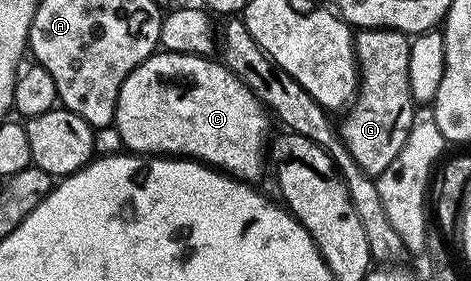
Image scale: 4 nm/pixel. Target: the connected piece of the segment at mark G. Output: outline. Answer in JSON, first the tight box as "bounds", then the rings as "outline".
{"bounds":[339,29,415,176],"outline":[[[358,29],[353,39],[355,66],[365,87],[349,110],[339,133],[355,164],[370,176],[378,176],[396,158],[413,126],[415,103],[409,91],[410,35],[395,29]]]}

